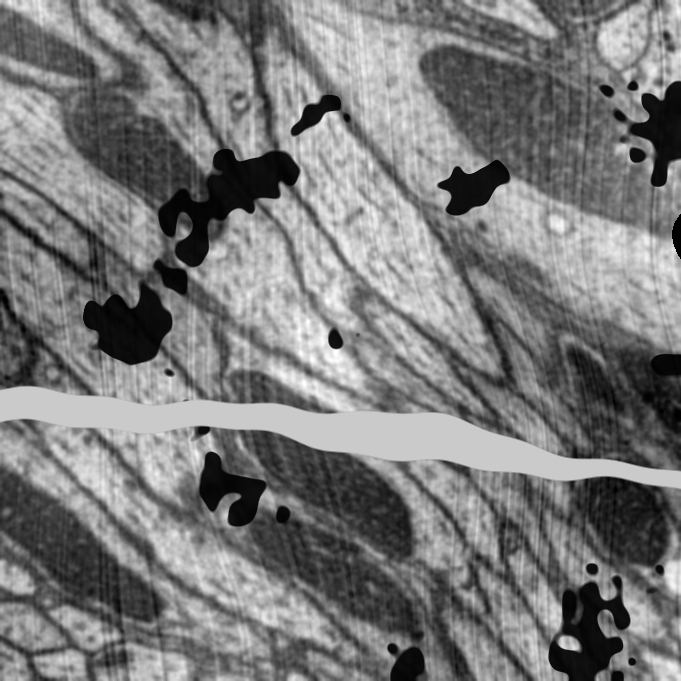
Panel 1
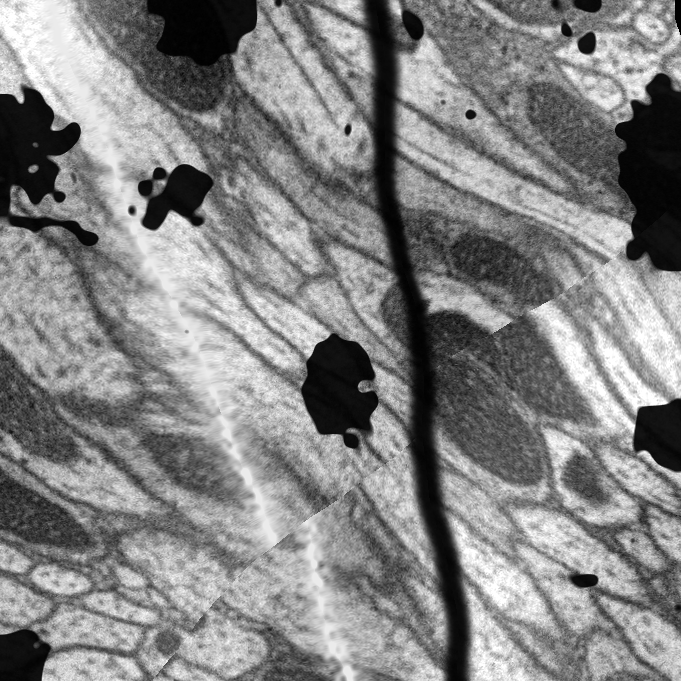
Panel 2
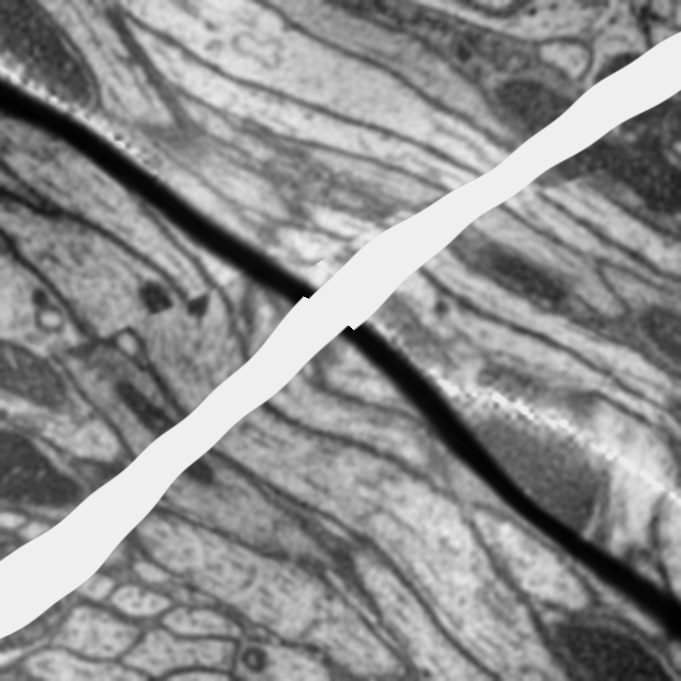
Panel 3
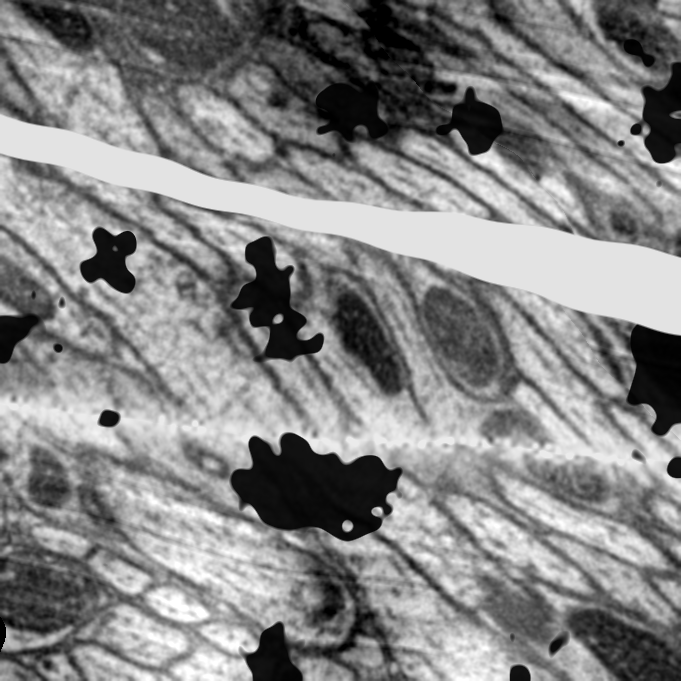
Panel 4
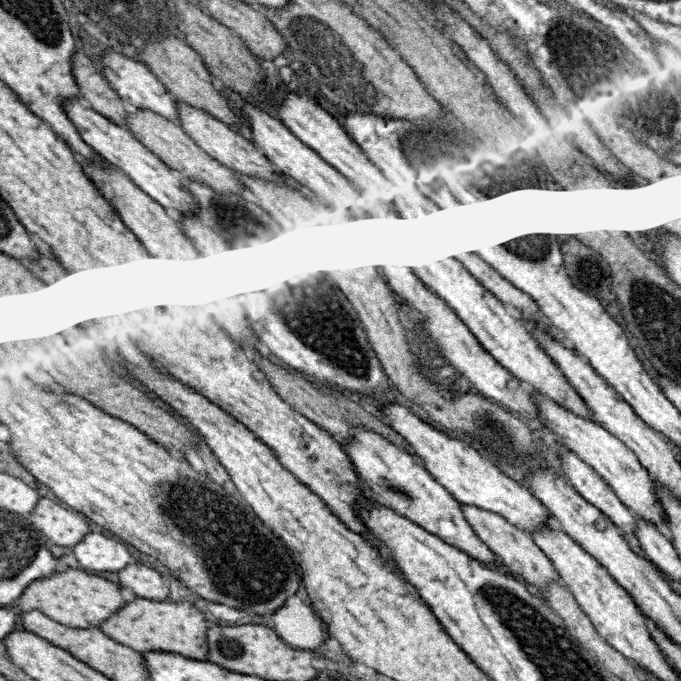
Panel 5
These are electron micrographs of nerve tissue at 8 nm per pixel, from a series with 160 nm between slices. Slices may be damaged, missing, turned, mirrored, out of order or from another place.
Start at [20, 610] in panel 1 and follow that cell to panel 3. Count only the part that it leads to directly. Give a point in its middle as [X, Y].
[158, 653]

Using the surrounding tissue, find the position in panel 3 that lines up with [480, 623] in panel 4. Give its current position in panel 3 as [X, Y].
[463, 634]

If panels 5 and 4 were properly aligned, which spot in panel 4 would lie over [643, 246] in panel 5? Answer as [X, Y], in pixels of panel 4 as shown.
[671, 177]

